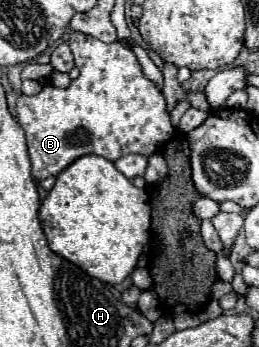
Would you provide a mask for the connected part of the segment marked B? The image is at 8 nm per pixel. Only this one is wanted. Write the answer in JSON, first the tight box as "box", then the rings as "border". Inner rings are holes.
{"box":[17,32,175,178],"border":[[[71,32],[69,38],[79,78],[67,88],[45,86],[35,96],[19,96],[17,122],[25,130],[33,178],[57,176],[81,156],[97,154],[111,162],[125,154],[151,156],[175,132],[163,92],[151,82],[127,46],[105,44],[89,34]]]}

